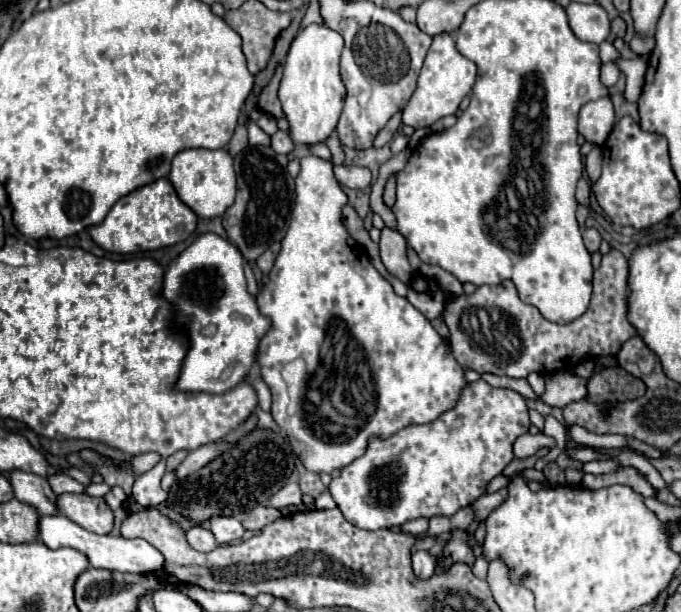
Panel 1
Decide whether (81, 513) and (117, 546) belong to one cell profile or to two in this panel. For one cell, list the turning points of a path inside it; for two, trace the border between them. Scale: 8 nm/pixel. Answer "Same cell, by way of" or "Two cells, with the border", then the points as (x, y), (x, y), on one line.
Two cells, with the border (60, 513), (75, 522), (75, 524), (85, 528), (85, 530), (90, 530), (100, 535), (110, 534)

